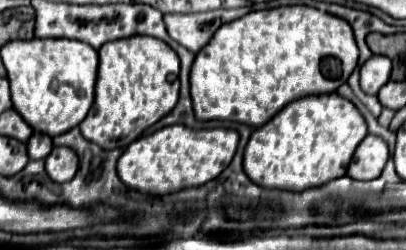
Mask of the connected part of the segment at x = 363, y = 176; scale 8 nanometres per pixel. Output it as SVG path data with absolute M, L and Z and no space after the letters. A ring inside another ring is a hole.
M367 134L357 146L355 156L347 168L347 176L353 180L375 180L389 158L389 148L383 138Z

